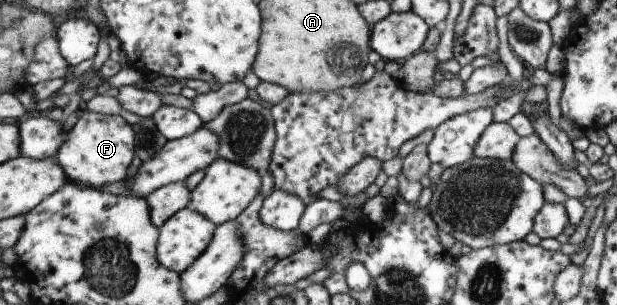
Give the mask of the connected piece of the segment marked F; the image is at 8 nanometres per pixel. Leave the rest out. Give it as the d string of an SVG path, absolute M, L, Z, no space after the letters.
M87 110L70 128L57 159L71 181L103 187L107 183L127 179L131 162L136 156L137 136L132 125L119 115L108 116Z

